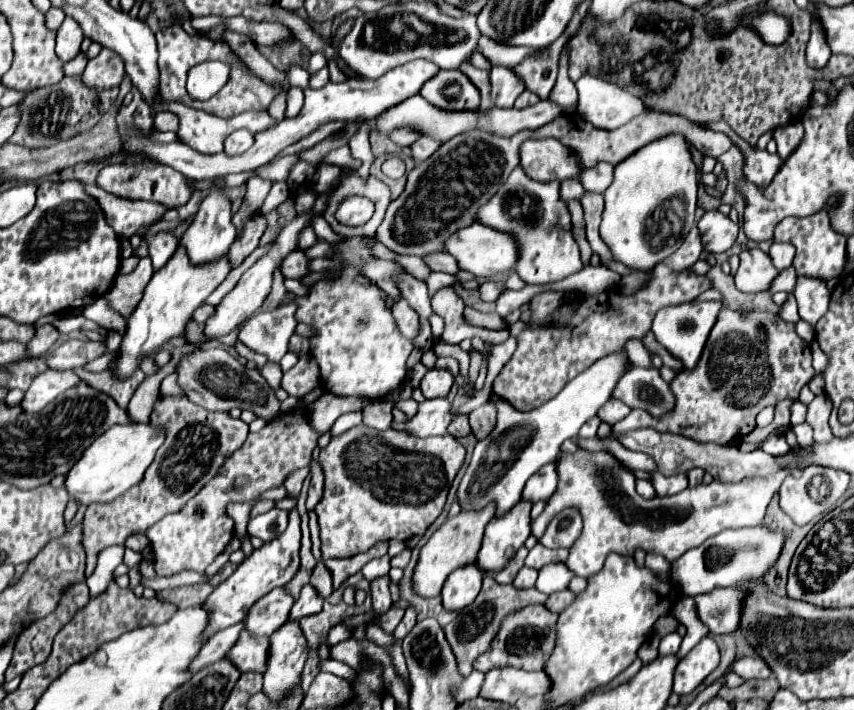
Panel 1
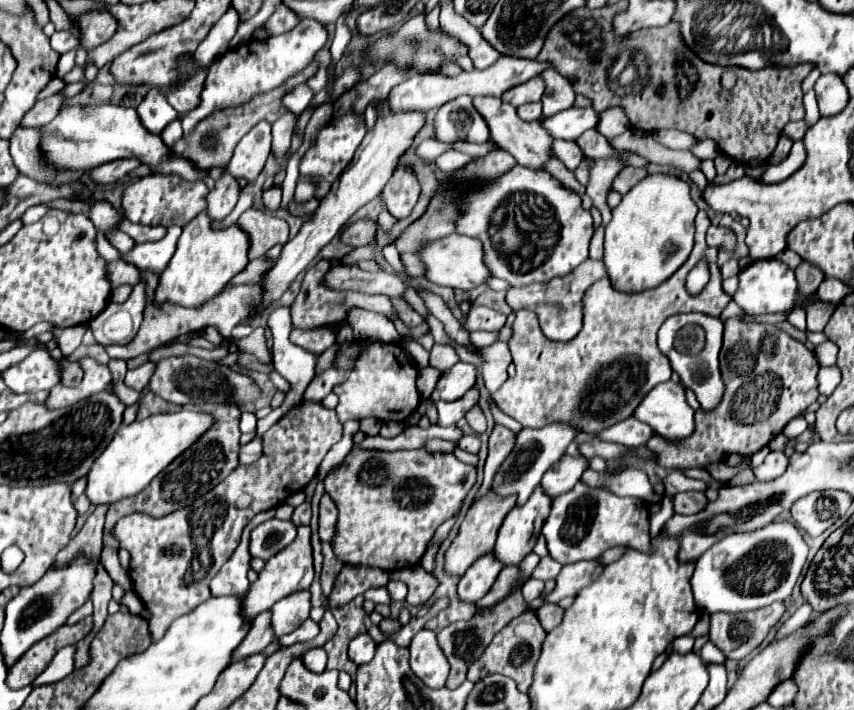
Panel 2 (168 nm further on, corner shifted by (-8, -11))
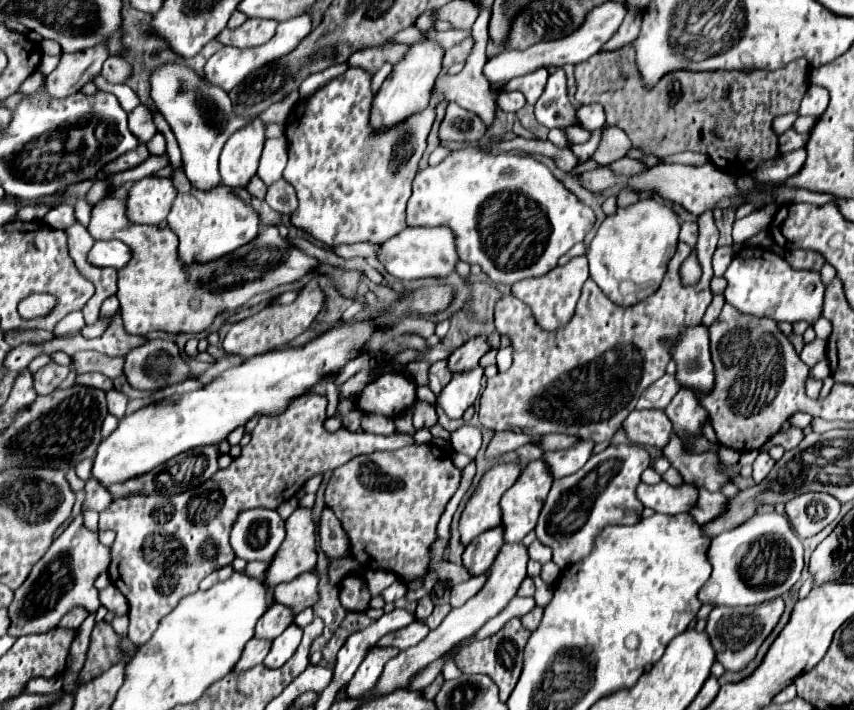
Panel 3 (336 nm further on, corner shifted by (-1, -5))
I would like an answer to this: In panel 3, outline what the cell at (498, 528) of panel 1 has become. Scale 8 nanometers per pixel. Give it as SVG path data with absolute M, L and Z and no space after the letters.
M534 460L530 462L524 472L520 474L520 478L516 480L516 484L506 490L506 494L500 500L500 508L502 508L502 526L504 526L504 542L522 542L522 538L534 530L540 510L544 506L546 494L550 492L552 486L552 476L546 468L546 464L542 460Z

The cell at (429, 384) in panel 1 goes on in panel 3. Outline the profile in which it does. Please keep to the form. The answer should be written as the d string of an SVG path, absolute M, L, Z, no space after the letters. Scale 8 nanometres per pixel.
M484 336L472 338L466 344L462 344L460 348L456 348L450 358L448 358L448 370L452 374L456 372L464 372L464 370L472 370L478 366L478 360L488 352L488 344Z

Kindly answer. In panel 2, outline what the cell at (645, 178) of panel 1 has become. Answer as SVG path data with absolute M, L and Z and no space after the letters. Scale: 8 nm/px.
M665 174L641 180L617 208L605 228L603 264L615 290L643 292L663 284L689 256L693 248L697 206L689 196L689 184Z

